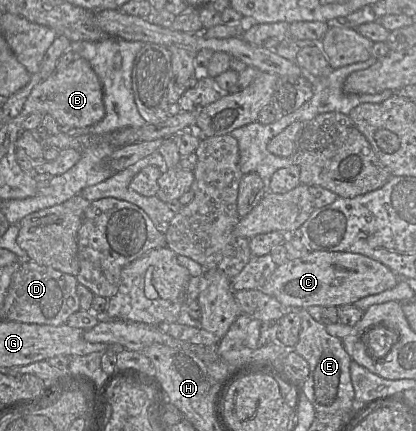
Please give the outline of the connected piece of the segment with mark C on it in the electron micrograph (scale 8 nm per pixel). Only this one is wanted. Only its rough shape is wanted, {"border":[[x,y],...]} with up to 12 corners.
{"border":[[310,251],[261,291],[289,309],[339,307],[399,277],[365,255]]}

